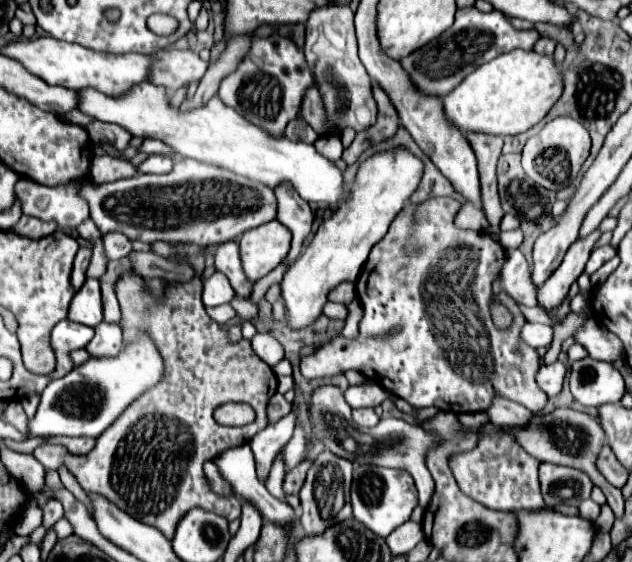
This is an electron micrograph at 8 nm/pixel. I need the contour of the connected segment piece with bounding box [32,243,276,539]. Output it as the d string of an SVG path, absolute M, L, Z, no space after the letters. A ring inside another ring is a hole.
M154 243L152 251L162 257L188 257L198 273L192 281L170 287L164 303L150 301L148 293L144 293L144 283L132 273L122 275L116 283L124 339L130 339L138 331L146 331L164 359L164 379L136 399L98 437L96 447L88 455L62 455L58 445L50 443L36 447L32 455L46 469L58 469L58 463L64 465L86 493L104 495L134 519L160 529L172 539L178 519L192 507L214 511L228 521L240 517L240 499L214 495L202 465L220 455L220 451L248 443L252 435L268 425L266 407L276 393L276 375L258 355L254 355L254 351L250 357L250 341L230 341L228 331L206 315L200 281L204 271L202 249L194 245L170 247L168 243ZM228 401L252 405L256 421L244 427L218 425L212 413L218 405Z

